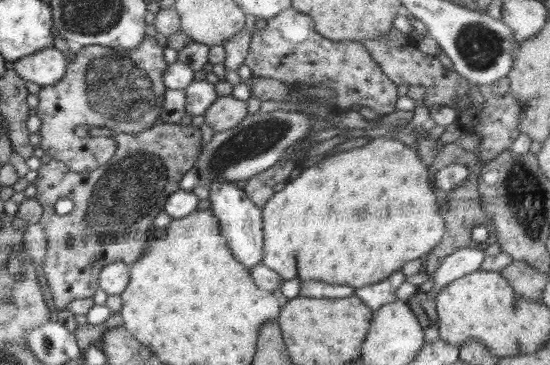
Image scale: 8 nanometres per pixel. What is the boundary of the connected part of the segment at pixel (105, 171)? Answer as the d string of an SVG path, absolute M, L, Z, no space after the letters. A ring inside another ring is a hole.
M159 123L149 130L136 133L117 133L113 136L116 142L115 154L111 160L93 171L73 172L64 162L55 159L45 159L35 178L37 200L43 212L39 224L45 230L48 240L45 260L41 263L45 280L53 296L53 304L57 310L67 310L67 305L77 298L91 298L98 290L98 278L105 264L121 260L131 265L147 250L147 238L155 217L164 210L166 200L177 190L179 181L190 170L200 155L201 131L193 126L183 126L179 123ZM67 198L73 201L73 210L65 215L54 211L59 199Z

